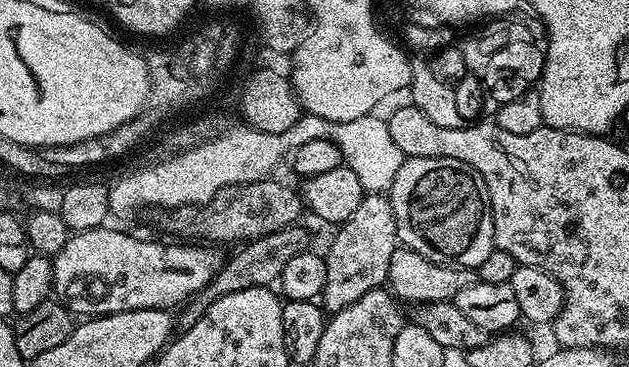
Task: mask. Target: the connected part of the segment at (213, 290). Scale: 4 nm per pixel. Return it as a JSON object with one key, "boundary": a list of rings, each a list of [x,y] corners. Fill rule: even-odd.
{"boundary":[[[301,226],[284,227],[275,233],[267,233],[258,239],[242,242],[236,248],[238,251],[230,259],[226,258],[222,262],[213,280],[199,292],[200,298],[212,301],[227,293],[239,293],[239,289],[272,288],[280,280],[283,268],[287,266],[287,261],[291,261],[291,257],[299,257],[299,253],[310,250],[309,231]]]}

